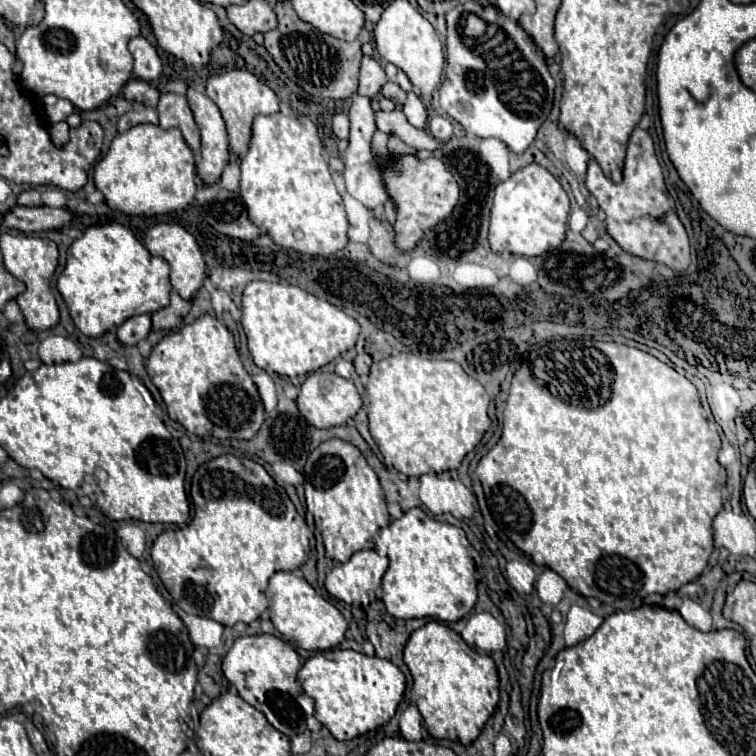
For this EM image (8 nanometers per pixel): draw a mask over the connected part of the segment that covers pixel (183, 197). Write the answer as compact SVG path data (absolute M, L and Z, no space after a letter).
M134 125L114 137L108 153L94 167L94 183L114 211L154 217L186 209L196 195L196 163L178 129Z

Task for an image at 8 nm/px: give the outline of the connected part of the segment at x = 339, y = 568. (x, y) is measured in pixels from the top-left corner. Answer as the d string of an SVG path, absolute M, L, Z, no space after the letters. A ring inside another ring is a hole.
M356 551L350 561L336 565L326 575L324 587L330 595L348 605L374 601L386 567L388 559L376 551Z

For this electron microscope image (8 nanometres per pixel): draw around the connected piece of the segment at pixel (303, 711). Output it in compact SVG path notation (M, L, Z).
M264 633L238 637L222 661L224 677L238 689L238 695L246 703L262 711L268 723L286 737L304 733L306 719L314 715L314 701L302 691L296 681L296 673L300 671L300 667L300 655L288 643Z

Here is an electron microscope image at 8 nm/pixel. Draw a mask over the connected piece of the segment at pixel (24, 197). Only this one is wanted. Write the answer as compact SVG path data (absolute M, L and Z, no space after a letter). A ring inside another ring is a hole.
M28 189L28 191L18 193L16 201L18 201L18 205L26 205L26 207L38 207L38 205L42 205L40 191L36 191L36 189Z

